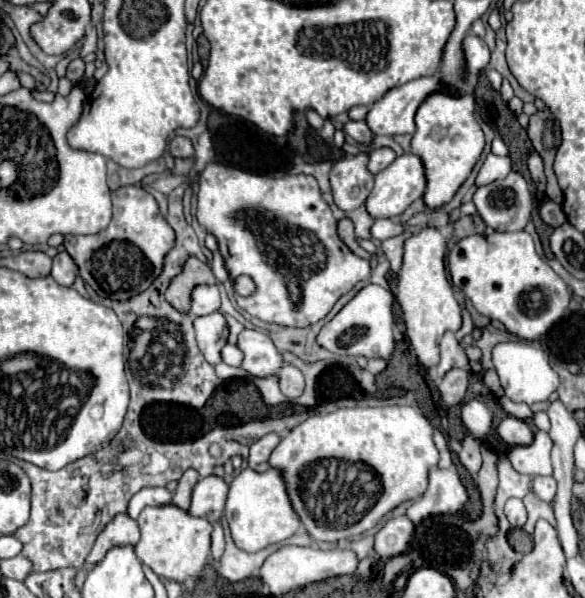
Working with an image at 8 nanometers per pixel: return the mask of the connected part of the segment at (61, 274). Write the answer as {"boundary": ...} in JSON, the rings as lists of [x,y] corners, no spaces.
{"boundary":[[[61,251],[55,259],[53,259],[53,269],[51,269],[51,275],[55,277],[57,283],[65,285],[65,287],[71,287],[77,279],[77,269],[75,269],[75,261],[71,261],[71,255]]]}

